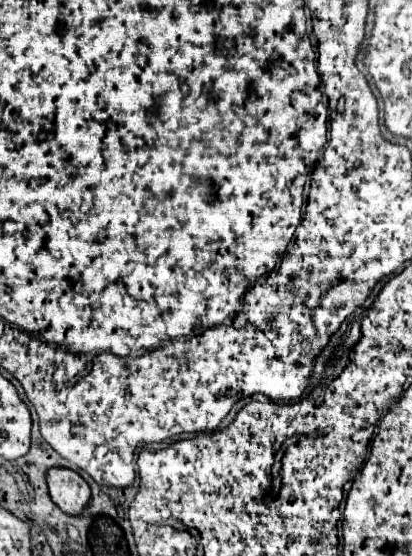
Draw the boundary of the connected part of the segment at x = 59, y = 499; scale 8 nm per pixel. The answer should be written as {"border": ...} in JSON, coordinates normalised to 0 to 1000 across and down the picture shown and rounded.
{"border":[[[121,840],[112,851],[112,869],[126,901],[170,926],[199,923],[199,915],[218,901],[218,876],[214,869],[175,844],[155,840]]]}

